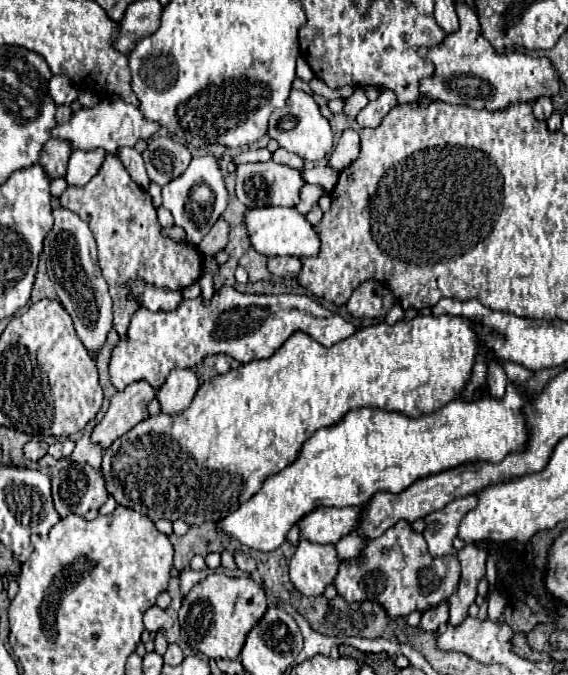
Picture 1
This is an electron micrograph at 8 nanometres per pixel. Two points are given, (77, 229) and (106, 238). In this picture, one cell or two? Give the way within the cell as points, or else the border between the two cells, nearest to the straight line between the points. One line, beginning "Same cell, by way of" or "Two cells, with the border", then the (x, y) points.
Two cells, with the border (60, 207), (72, 210), (89, 225), (98, 246), (98, 263), (107, 281), (110, 293)

